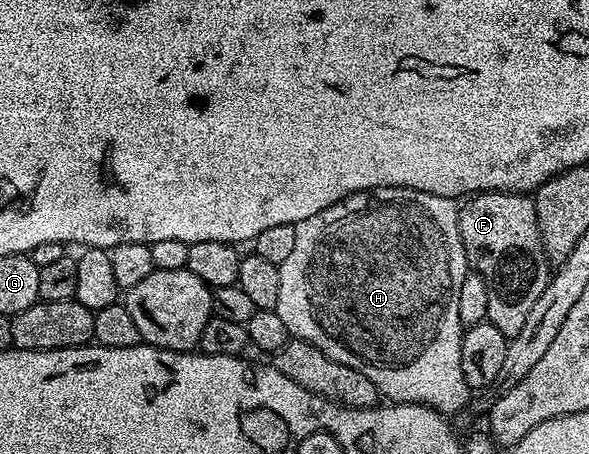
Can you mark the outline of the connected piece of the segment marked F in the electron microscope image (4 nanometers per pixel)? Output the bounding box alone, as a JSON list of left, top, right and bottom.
[459,192,549,338]

